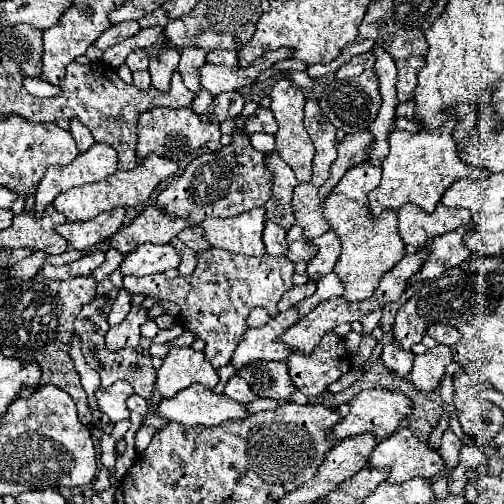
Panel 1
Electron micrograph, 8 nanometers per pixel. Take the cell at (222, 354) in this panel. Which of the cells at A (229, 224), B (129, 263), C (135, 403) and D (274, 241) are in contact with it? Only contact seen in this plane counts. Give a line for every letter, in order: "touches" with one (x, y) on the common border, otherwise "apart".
A: touches (236, 254)
B: touches (144, 275)
C: apart
D: touches (274, 255)

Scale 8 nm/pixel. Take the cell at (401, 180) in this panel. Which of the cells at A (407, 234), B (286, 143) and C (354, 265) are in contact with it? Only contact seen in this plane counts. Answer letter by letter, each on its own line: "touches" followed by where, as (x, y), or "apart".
A: touches (419, 207)
B: apart
C: touches (371, 191)

